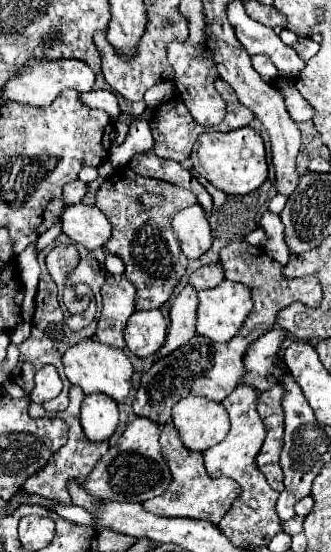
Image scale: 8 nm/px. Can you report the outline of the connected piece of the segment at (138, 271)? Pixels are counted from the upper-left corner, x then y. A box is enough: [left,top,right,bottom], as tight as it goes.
[96,167,196,311]

